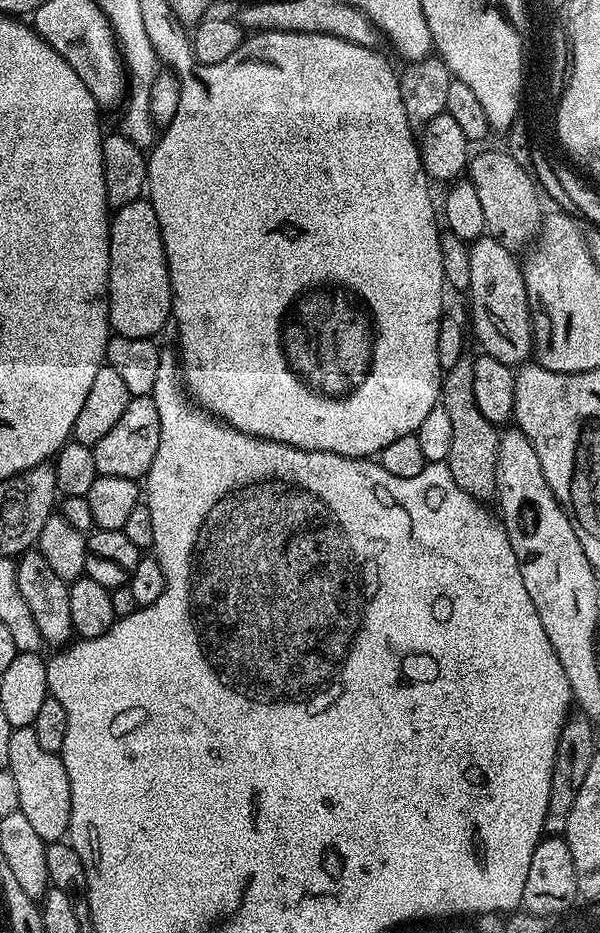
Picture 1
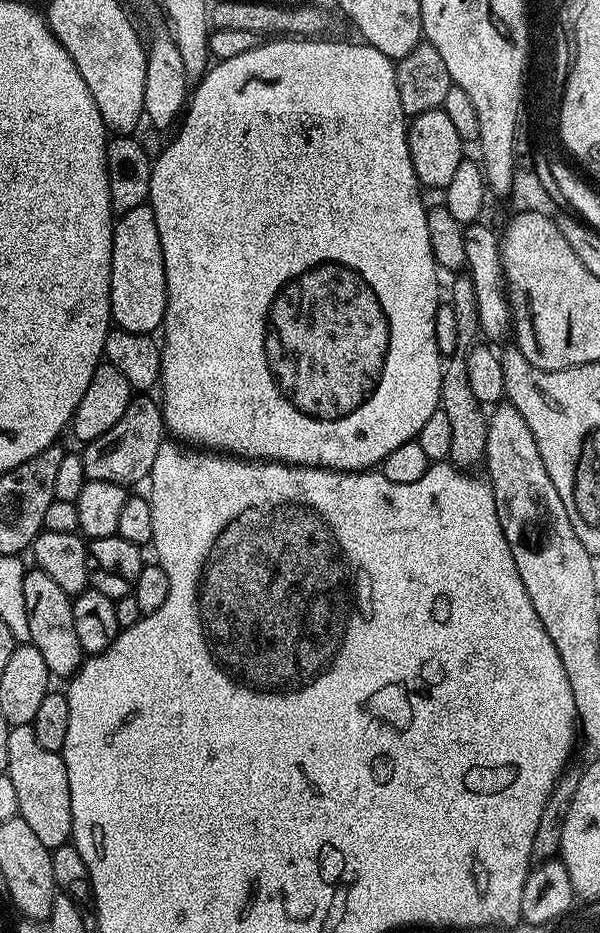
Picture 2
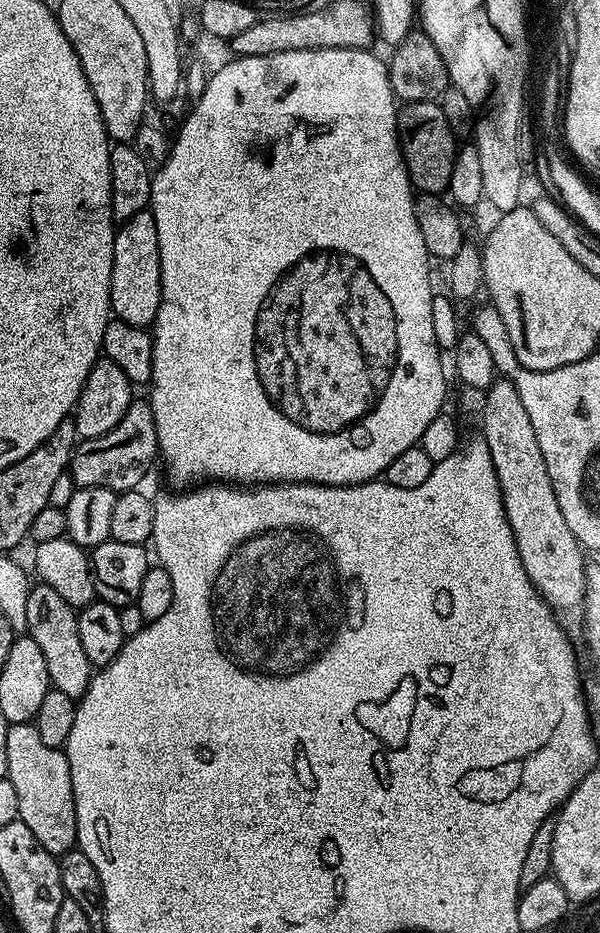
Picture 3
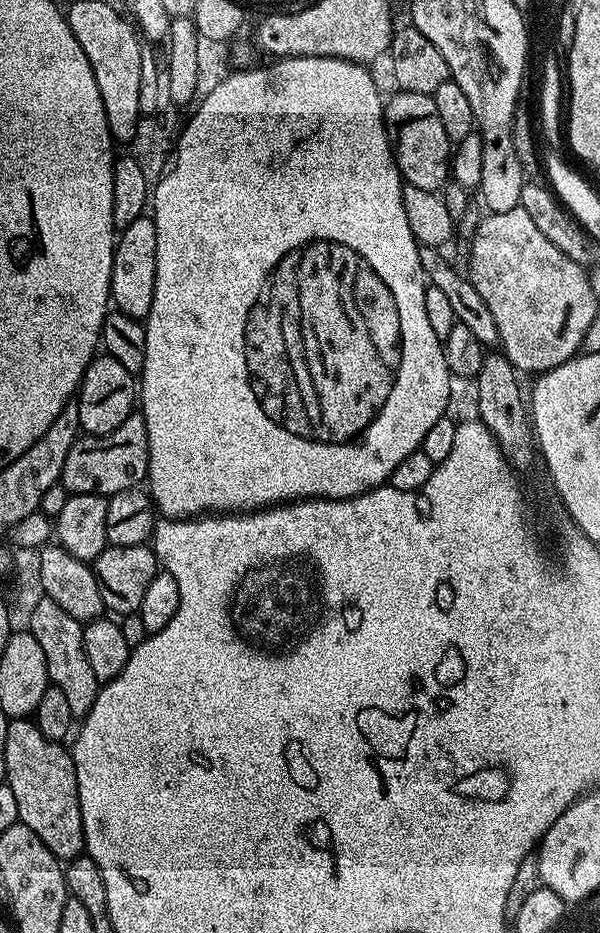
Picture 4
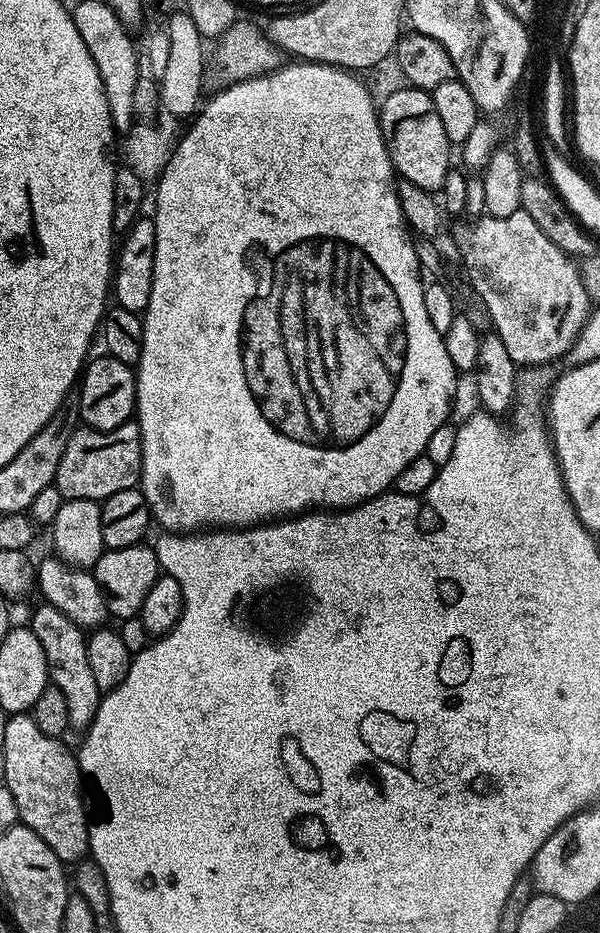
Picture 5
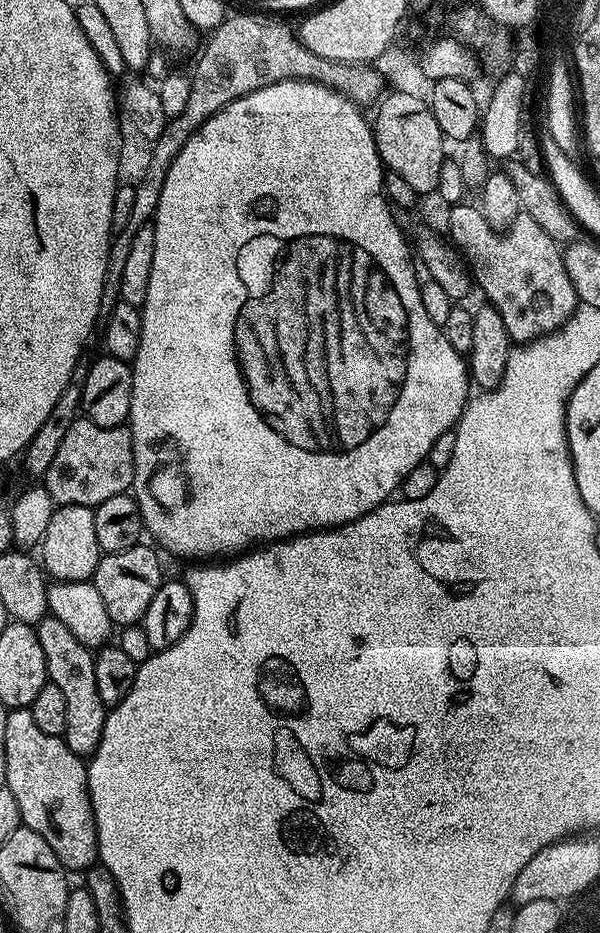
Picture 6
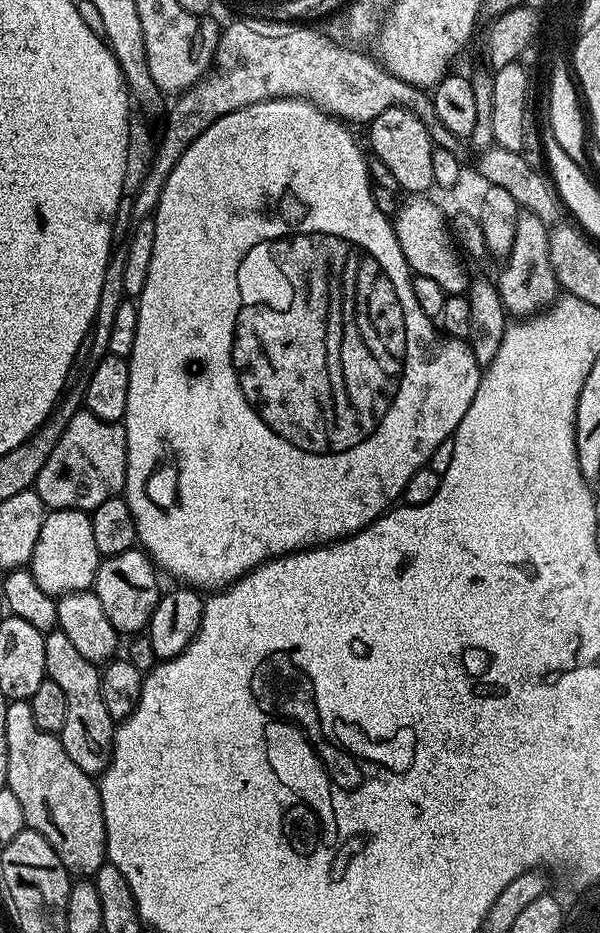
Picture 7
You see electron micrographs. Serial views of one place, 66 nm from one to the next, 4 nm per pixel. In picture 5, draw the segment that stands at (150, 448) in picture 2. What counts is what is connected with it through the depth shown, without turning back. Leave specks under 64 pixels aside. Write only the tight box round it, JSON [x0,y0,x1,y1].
[54,422,142,502]

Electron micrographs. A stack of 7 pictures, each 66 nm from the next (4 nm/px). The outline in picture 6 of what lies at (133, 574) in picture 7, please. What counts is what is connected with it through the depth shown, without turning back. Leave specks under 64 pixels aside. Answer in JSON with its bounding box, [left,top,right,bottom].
[91,542,161,625]

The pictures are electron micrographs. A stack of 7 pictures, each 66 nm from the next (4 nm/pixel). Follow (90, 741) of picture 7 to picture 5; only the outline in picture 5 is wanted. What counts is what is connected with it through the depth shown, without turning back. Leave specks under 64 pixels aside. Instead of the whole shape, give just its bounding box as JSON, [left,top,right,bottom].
[30,602,102,730]

